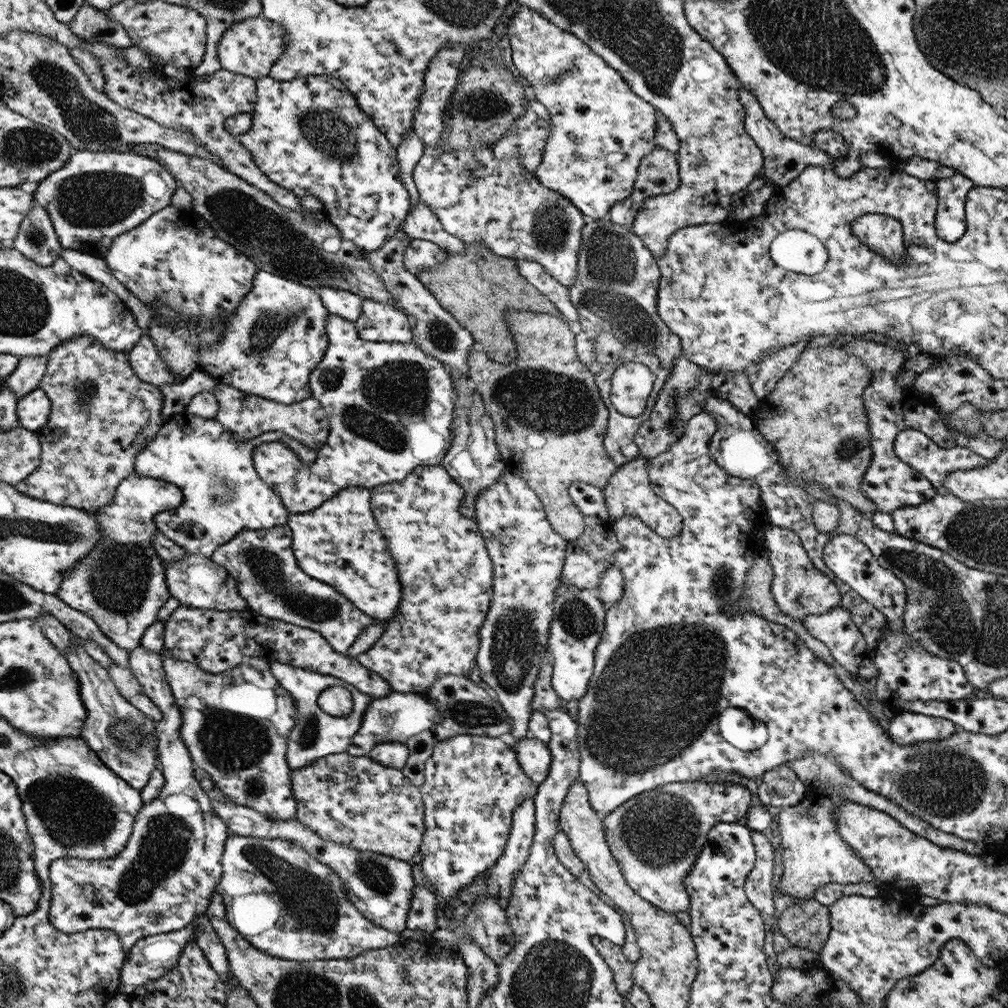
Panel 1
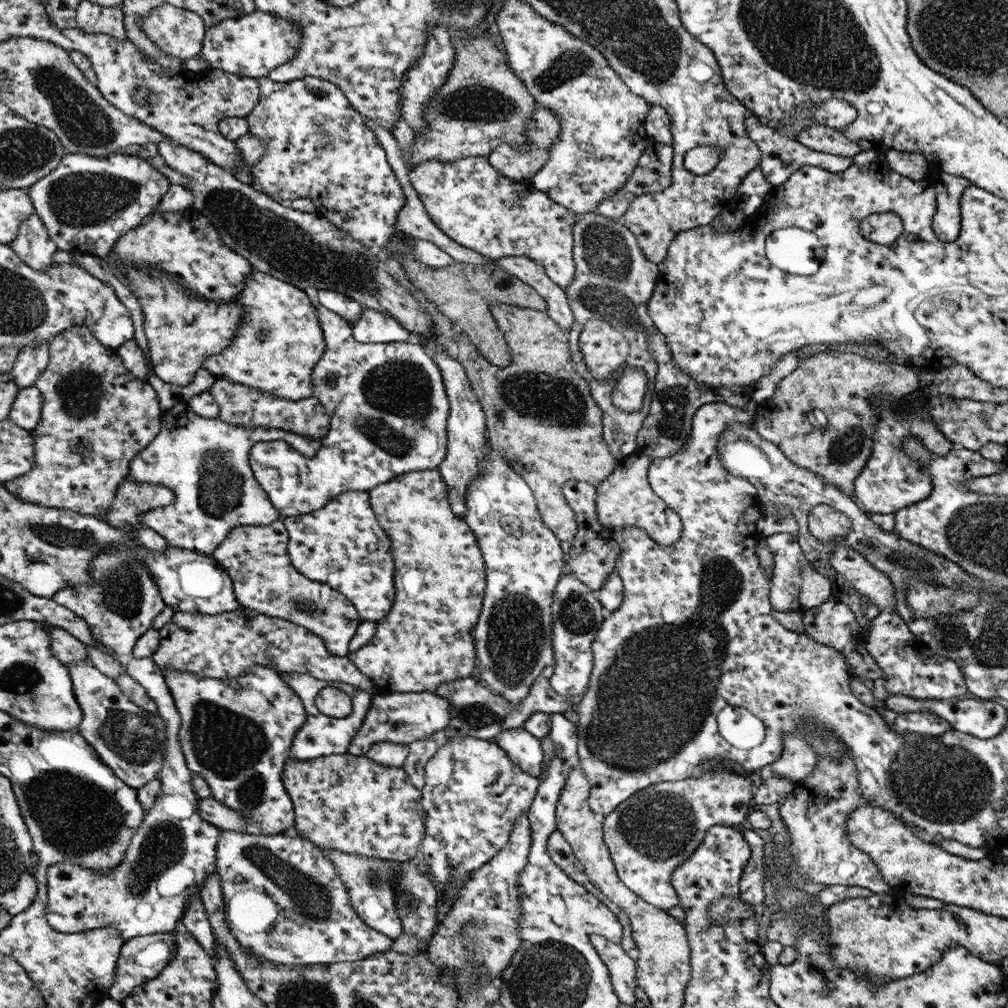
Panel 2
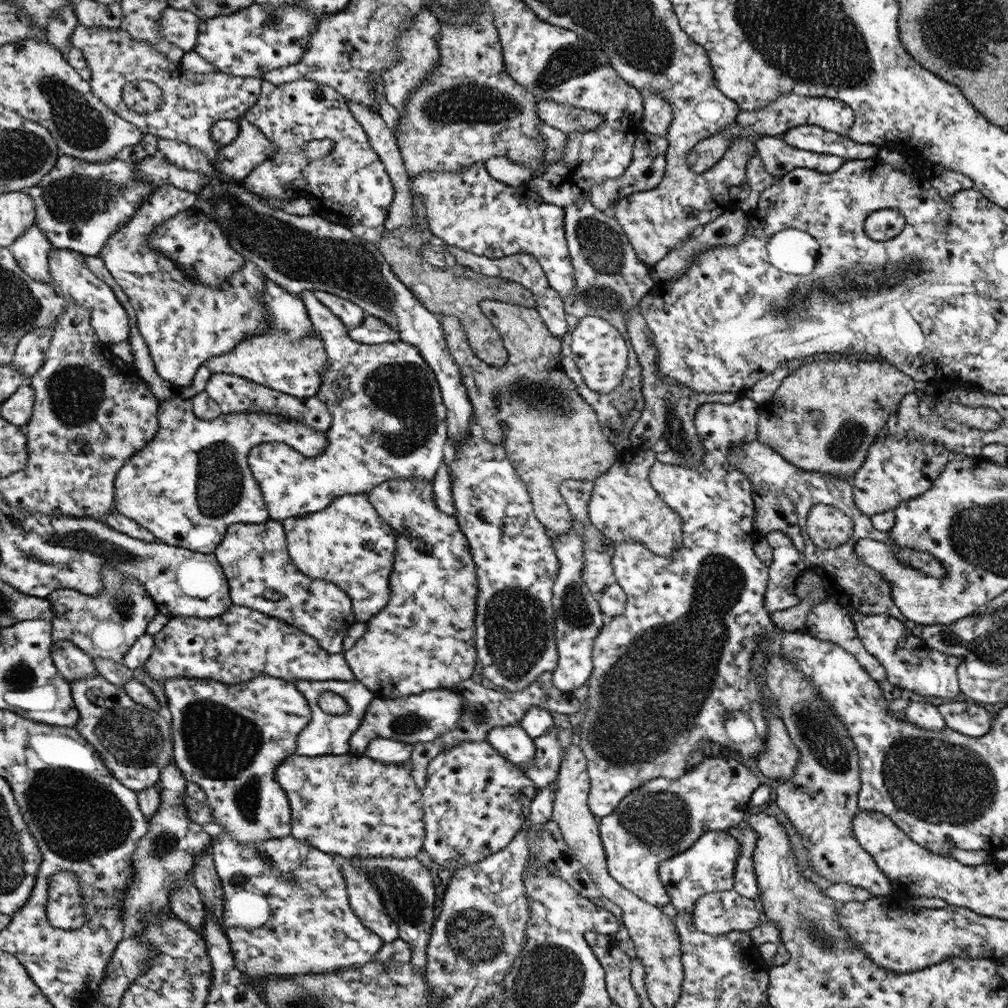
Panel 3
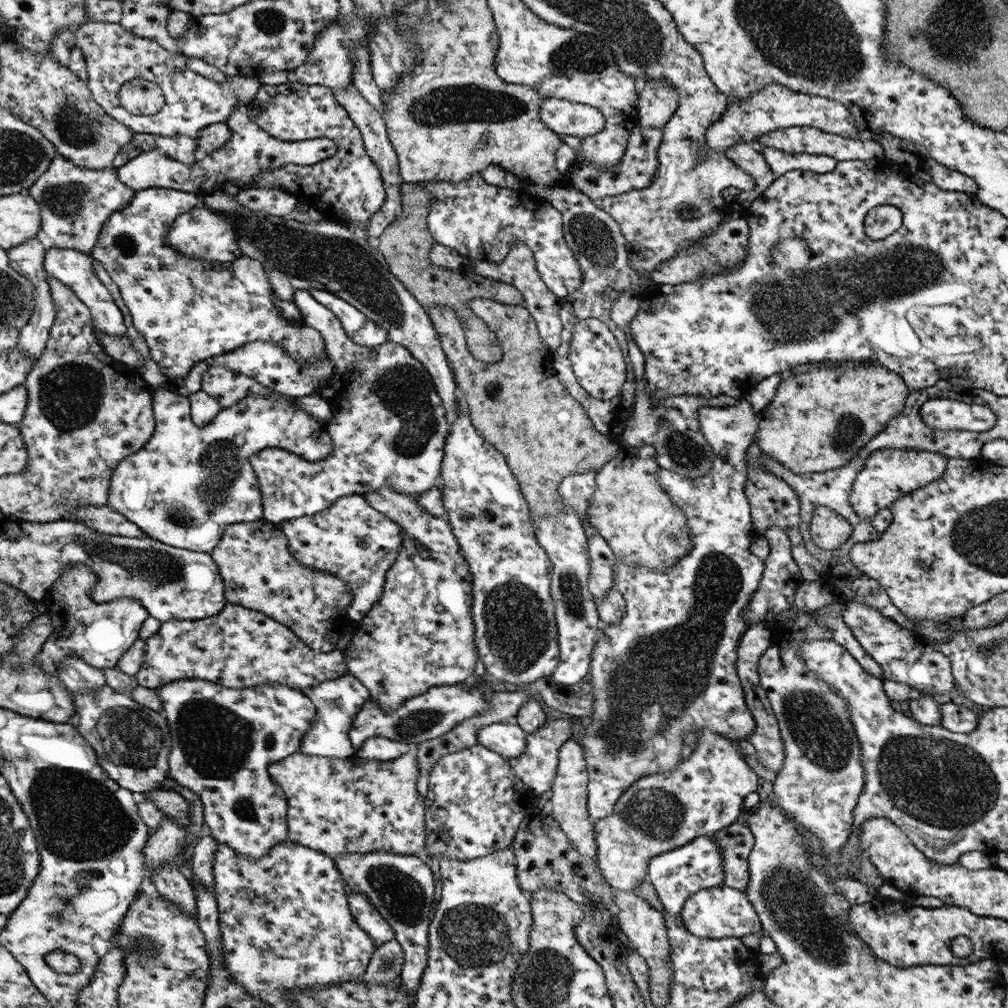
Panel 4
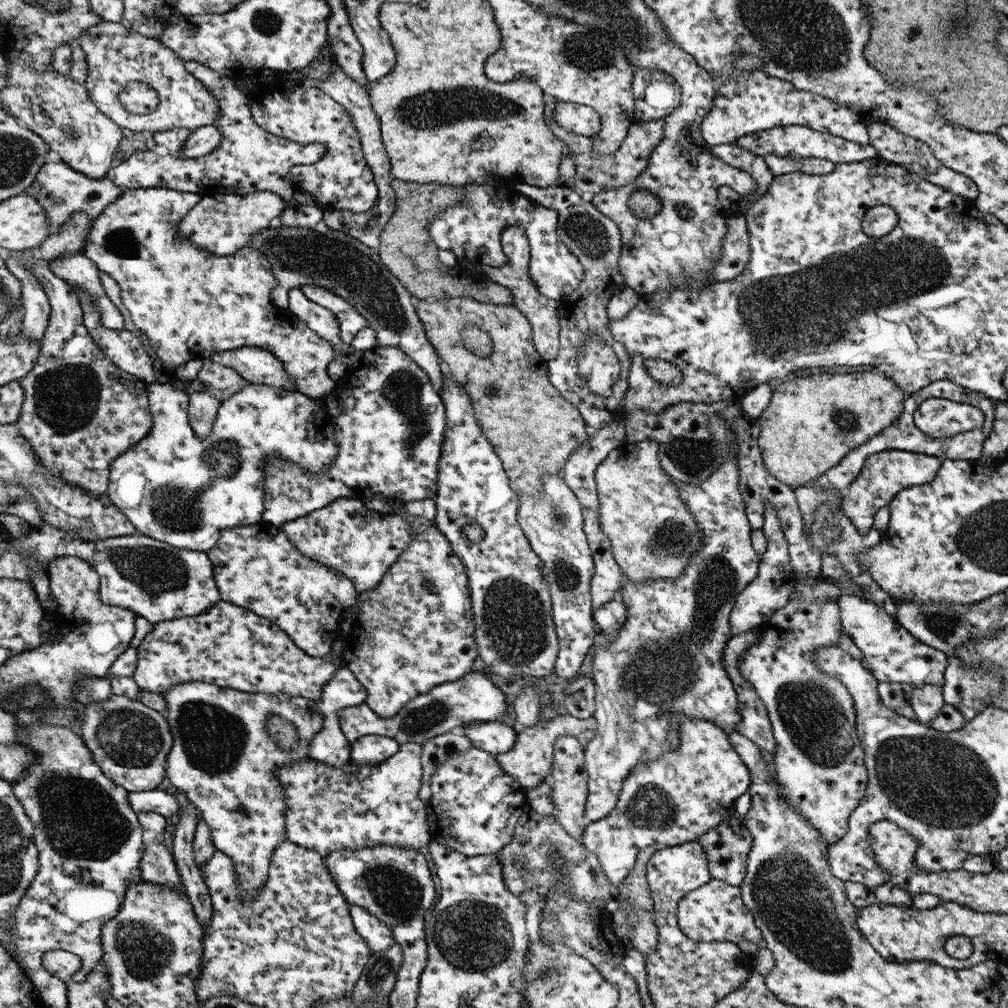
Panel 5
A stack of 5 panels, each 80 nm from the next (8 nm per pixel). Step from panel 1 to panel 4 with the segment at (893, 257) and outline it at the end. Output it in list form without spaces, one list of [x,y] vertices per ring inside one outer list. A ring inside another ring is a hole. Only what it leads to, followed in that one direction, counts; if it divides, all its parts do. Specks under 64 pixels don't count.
[[[880,205],[866,213],[862,225],[872,240],[880,240],[896,232],[902,226],[902,221],[903,214],[896,207]]]

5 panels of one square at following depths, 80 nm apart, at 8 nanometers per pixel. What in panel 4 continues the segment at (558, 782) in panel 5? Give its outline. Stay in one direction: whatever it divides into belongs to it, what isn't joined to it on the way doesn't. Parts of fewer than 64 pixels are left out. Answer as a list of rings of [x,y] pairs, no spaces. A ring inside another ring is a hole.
[[[571,738],[562,744],[559,752],[560,766],[557,776],[553,780],[550,790],[549,814],[552,815],[566,833],[574,848],[583,855],[593,858],[597,862],[596,822],[589,815],[588,782],[589,772],[585,761],[584,749],[581,744]]]

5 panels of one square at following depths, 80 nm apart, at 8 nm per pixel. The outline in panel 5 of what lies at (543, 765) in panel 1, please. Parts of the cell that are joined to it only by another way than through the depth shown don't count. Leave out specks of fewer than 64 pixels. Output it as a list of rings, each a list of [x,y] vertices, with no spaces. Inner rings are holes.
[[[477,721],[465,723],[461,729],[472,747],[485,749],[486,752],[497,755],[515,747],[519,727],[514,728],[500,722]]]

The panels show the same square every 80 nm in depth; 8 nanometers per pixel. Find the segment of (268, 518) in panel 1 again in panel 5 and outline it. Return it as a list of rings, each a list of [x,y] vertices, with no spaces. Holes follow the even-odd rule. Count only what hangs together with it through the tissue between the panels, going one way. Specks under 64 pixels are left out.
[[[149,383],[149,408],[153,413],[153,428],[140,443],[133,444],[112,462],[109,472],[109,497],[137,528],[137,533],[164,541],[176,548],[209,552],[221,533],[233,527],[260,522],[265,515],[265,470],[263,466],[275,458],[289,460],[308,472],[320,474],[333,466],[339,455],[335,440],[334,417],[324,415],[319,398],[248,383],[236,395],[221,401],[213,430],[206,438],[197,436],[189,423],[189,393],[171,384]]]

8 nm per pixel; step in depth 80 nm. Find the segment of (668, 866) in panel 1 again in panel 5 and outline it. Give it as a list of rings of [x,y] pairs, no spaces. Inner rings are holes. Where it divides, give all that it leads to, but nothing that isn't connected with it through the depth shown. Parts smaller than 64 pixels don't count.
[[[682,715],[677,723],[680,736],[678,748],[670,749],[660,758],[648,761],[648,764],[634,766],[613,810],[604,819],[591,821],[582,833],[583,845],[597,856],[606,876],[618,888],[622,879],[634,868],[640,850],[653,844],[659,844],[658,849],[663,849],[694,841],[698,835],[703,835],[728,815],[734,814],[734,803],[739,796],[747,793],[750,786],[750,771],[730,744],[726,730],[709,720],[688,715]]]

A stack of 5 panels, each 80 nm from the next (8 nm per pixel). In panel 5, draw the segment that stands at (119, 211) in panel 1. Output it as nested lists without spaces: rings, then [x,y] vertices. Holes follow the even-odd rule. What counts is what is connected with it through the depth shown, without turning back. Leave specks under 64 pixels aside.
[[[65,162],[46,163],[42,166],[37,180],[24,192],[28,196],[39,201],[47,212],[50,220],[50,235],[57,233],[60,227],[69,219],[70,215],[84,211],[89,216],[89,230],[93,226],[94,219],[97,219],[104,212],[106,205],[117,201],[123,195],[125,189],[118,188],[107,176],[100,180],[94,180],[76,172]]]

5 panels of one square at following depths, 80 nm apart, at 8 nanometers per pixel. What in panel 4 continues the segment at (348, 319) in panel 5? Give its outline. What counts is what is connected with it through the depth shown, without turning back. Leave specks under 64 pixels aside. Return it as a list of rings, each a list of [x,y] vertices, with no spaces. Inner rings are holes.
[[[322,290],[312,291],[311,294],[320,304],[329,308],[340,318],[341,324],[345,327],[345,331],[350,337],[356,331],[360,331],[365,326],[365,323],[368,322],[368,317],[361,309],[354,308],[353,304],[334,296],[334,294],[330,295],[322,292]]]

